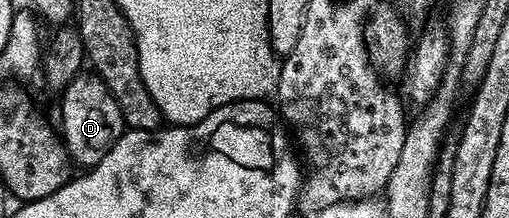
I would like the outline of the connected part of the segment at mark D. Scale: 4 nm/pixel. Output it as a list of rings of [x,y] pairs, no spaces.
[[[85,71],[78,75],[60,94],[61,125],[59,133],[65,142],[65,149],[77,167],[92,167],[98,165],[111,151],[111,147],[127,126],[119,111],[119,103],[111,95],[111,91],[101,82],[101,78],[92,72]]]

